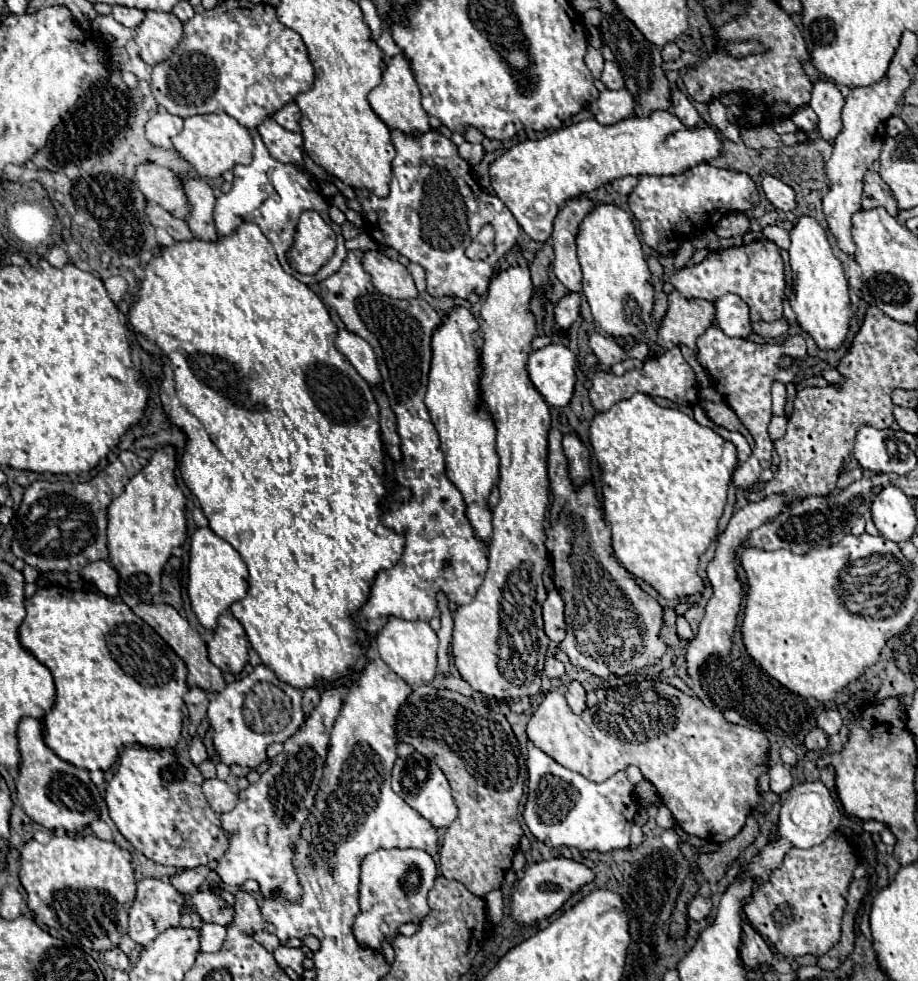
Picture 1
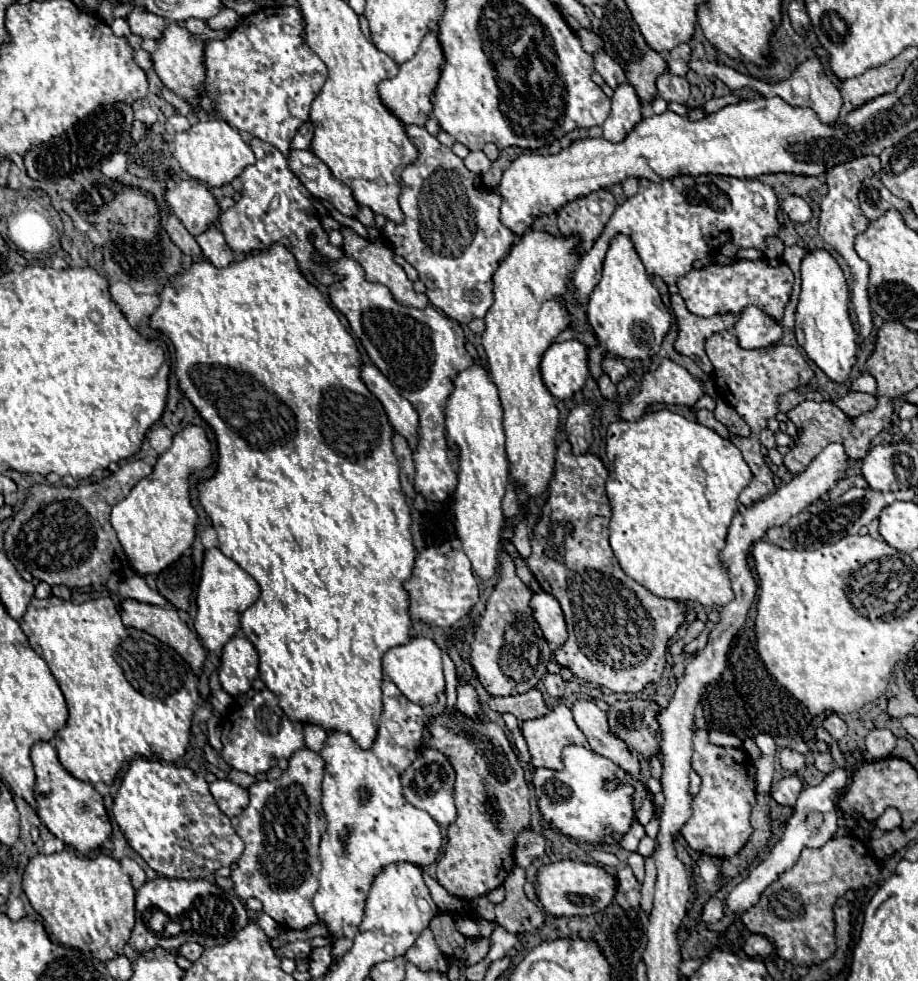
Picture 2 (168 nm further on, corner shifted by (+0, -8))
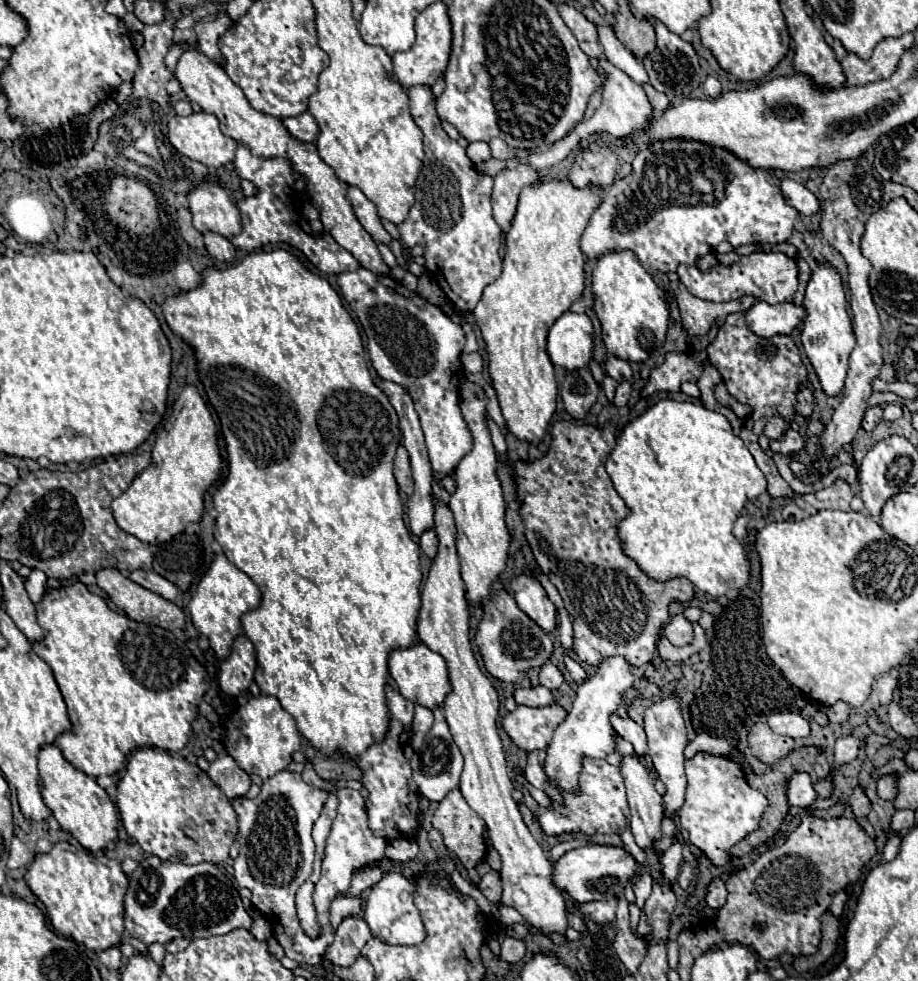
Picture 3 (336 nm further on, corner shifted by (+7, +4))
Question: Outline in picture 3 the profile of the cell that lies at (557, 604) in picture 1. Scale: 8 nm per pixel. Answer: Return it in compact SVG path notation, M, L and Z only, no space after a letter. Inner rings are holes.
M527 573L513 577L509 593L515 597L517 607L523 613L527 613L543 631L547 631L547 633L555 631L557 611L537 577L527 575Z

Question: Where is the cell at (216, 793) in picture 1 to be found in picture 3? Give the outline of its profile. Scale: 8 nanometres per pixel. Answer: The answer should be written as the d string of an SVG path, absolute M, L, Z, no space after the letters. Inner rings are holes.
M231 755L217 757L211 765L207 775L213 779L213 783L229 797L243 797L251 787L251 777L239 767L239 763Z

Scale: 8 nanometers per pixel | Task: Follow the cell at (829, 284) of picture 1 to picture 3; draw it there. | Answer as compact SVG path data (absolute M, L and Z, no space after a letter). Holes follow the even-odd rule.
M819 263L813 269L803 305L809 313L807 319L803 321L803 333L801 333L803 349L819 377L823 393L827 397L835 397L843 391L843 385L845 385L845 375L849 369L849 355L855 347L855 335L853 335L849 313L847 313L847 299L845 299L845 291L841 285L841 277L831 265Z

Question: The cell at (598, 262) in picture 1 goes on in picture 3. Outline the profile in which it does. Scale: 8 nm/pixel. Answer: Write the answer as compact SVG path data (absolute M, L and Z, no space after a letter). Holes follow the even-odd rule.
M631 251L601 255L593 271L593 293L593 309L601 321L603 343L611 355L633 363L643 363L665 343L669 323L665 293L657 287L653 277L641 267Z

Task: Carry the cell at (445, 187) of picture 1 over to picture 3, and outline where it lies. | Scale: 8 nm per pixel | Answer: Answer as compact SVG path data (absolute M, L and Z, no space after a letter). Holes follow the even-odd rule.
M409 87L407 95L411 115L425 135L425 161L415 187L415 203L407 221L399 227L399 233L407 247L417 243L425 245L425 269L455 309L461 313L473 311L483 289L499 277L503 261L499 255L501 229L491 215L493 179L477 173L465 149L443 131L435 113L435 97L431 87Z

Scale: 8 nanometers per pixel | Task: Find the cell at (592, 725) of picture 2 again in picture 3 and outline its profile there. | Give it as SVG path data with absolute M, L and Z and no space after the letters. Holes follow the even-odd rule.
M617 737L617 751L623 755L623 763L621 763L621 773L625 777L625 787L627 787L627 801L631 807L631 833L635 837L635 843L645 849L651 855L659 855L653 847L653 843L659 839L659 821L663 819L663 805L661 805L661 795L655 791L653 787L653 779L649 777L647 769L643 767L643 763L633 757L635 749L629 741L625 741L623 737Z

